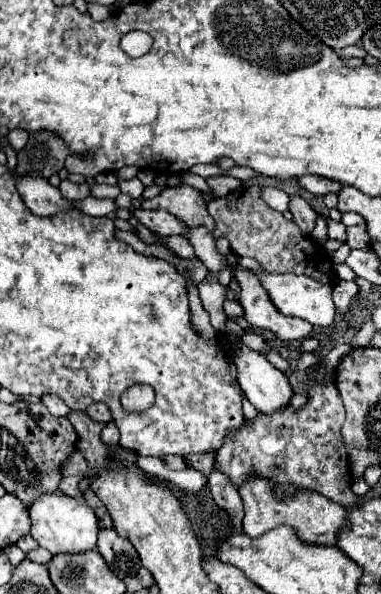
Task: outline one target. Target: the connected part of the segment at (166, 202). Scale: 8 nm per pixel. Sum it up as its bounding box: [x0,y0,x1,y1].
[141,185,215,231]

